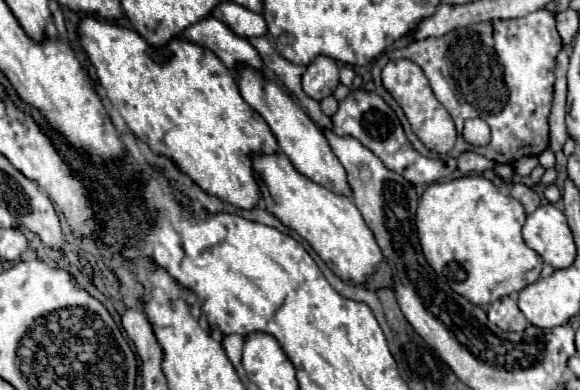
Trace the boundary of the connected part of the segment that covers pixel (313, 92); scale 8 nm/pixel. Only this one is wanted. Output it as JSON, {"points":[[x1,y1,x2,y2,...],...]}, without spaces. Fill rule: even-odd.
{"points":[[318,55,308,67,306,73,302,77,302,87,304,93,316,101,322,101,324,97,330,97,336,87,338,87,338,67,336,61,326,57,326,55]]}

